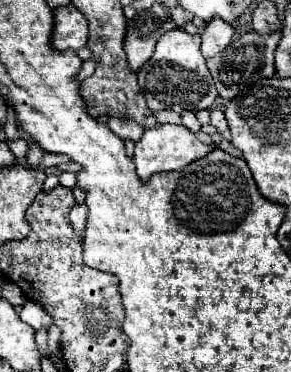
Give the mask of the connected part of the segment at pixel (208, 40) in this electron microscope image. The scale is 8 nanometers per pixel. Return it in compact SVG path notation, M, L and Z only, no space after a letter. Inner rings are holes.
M212 18L202 30L202 56L212 58L220 54L232 42L232 36L234 28L228 22L224 22L222 18Z

